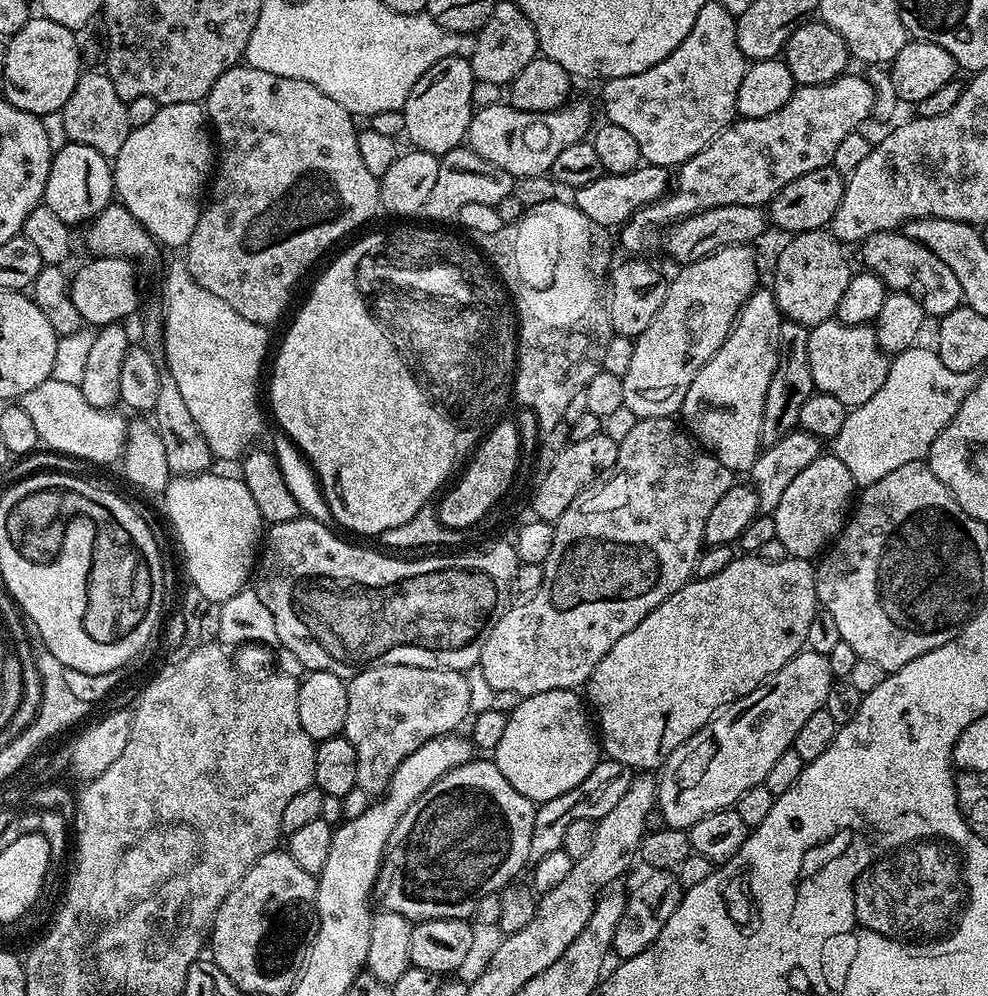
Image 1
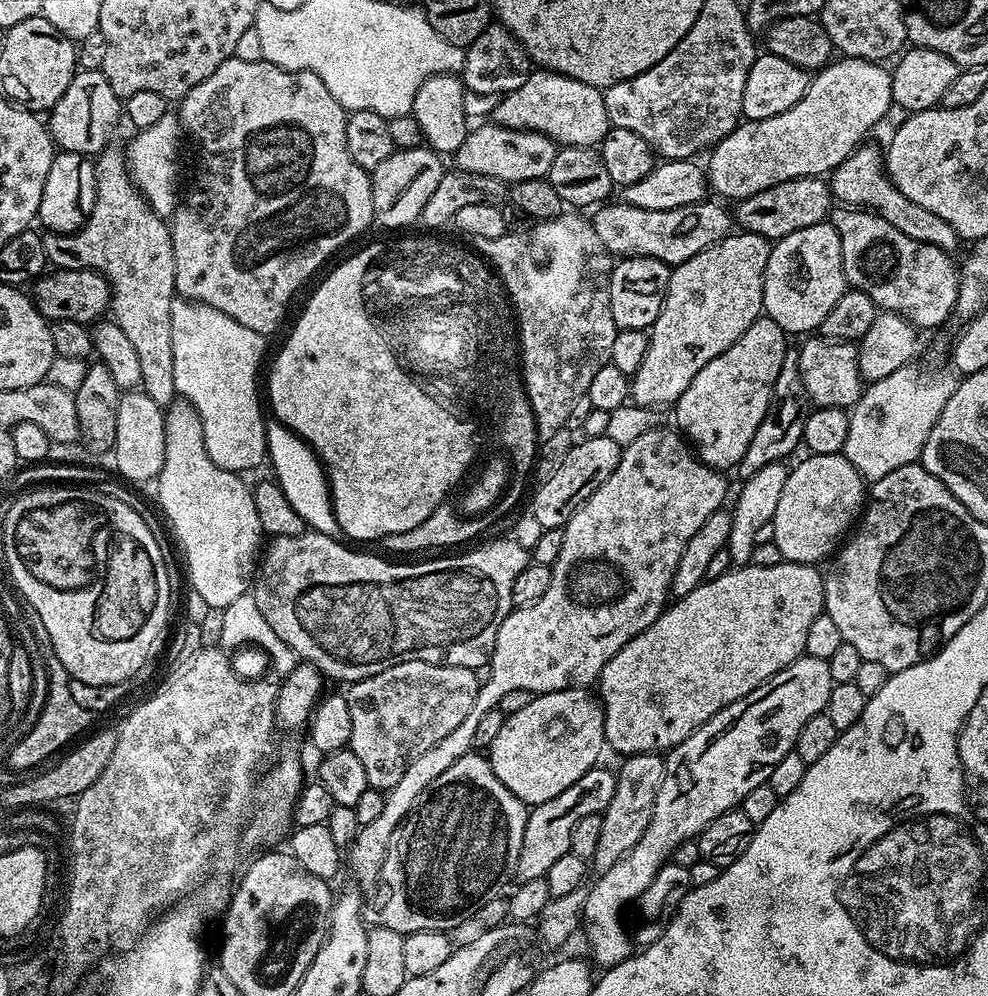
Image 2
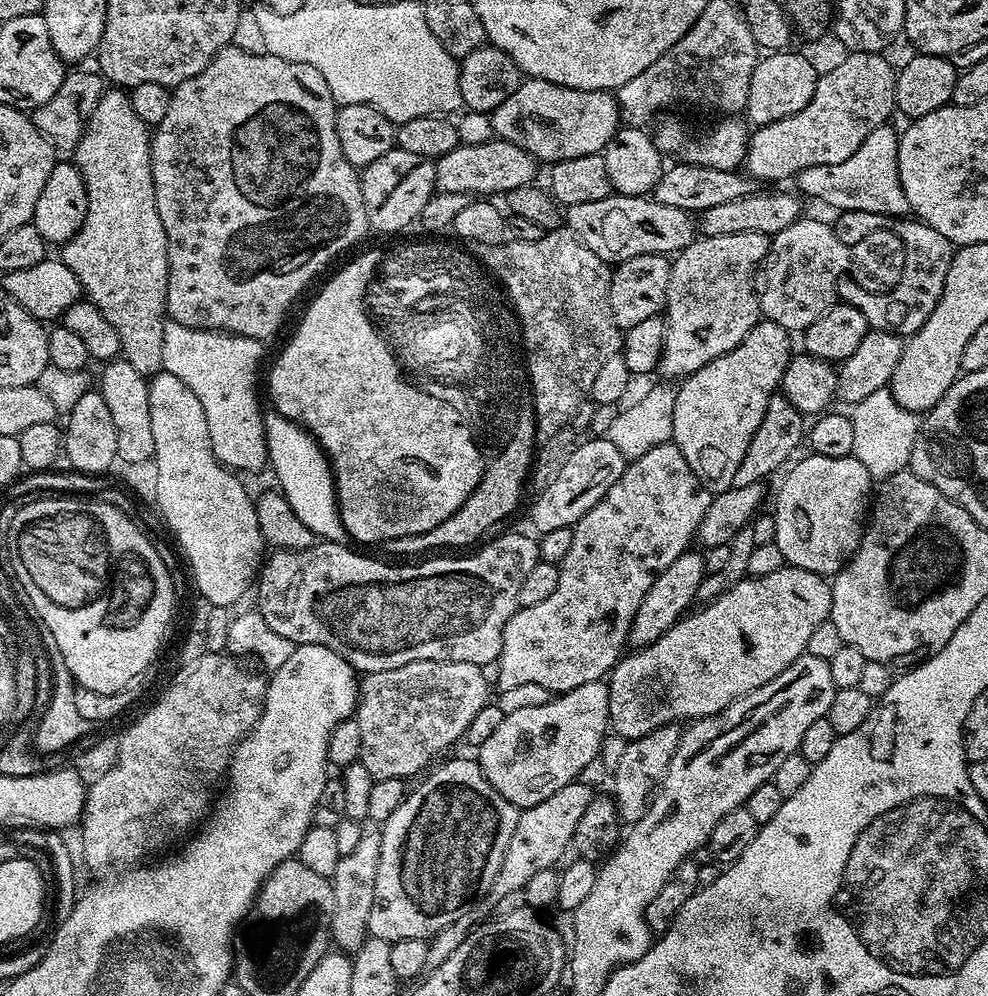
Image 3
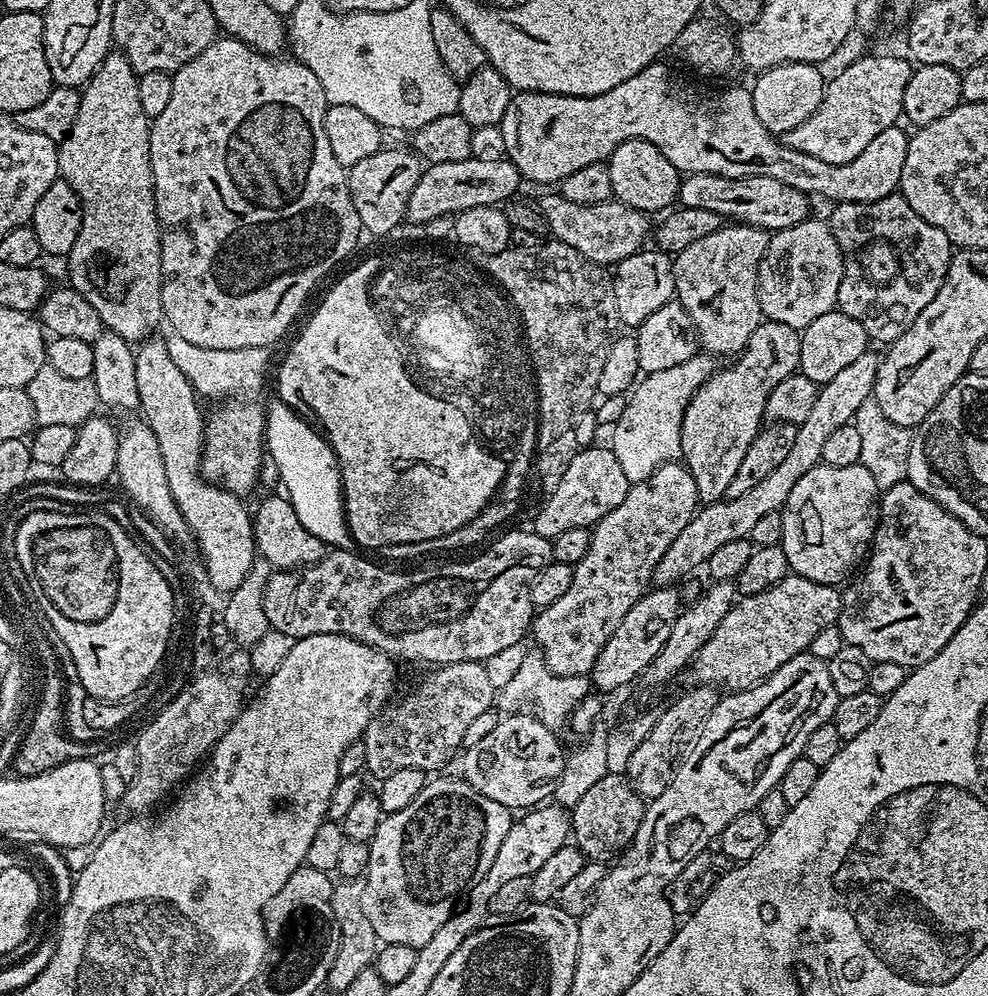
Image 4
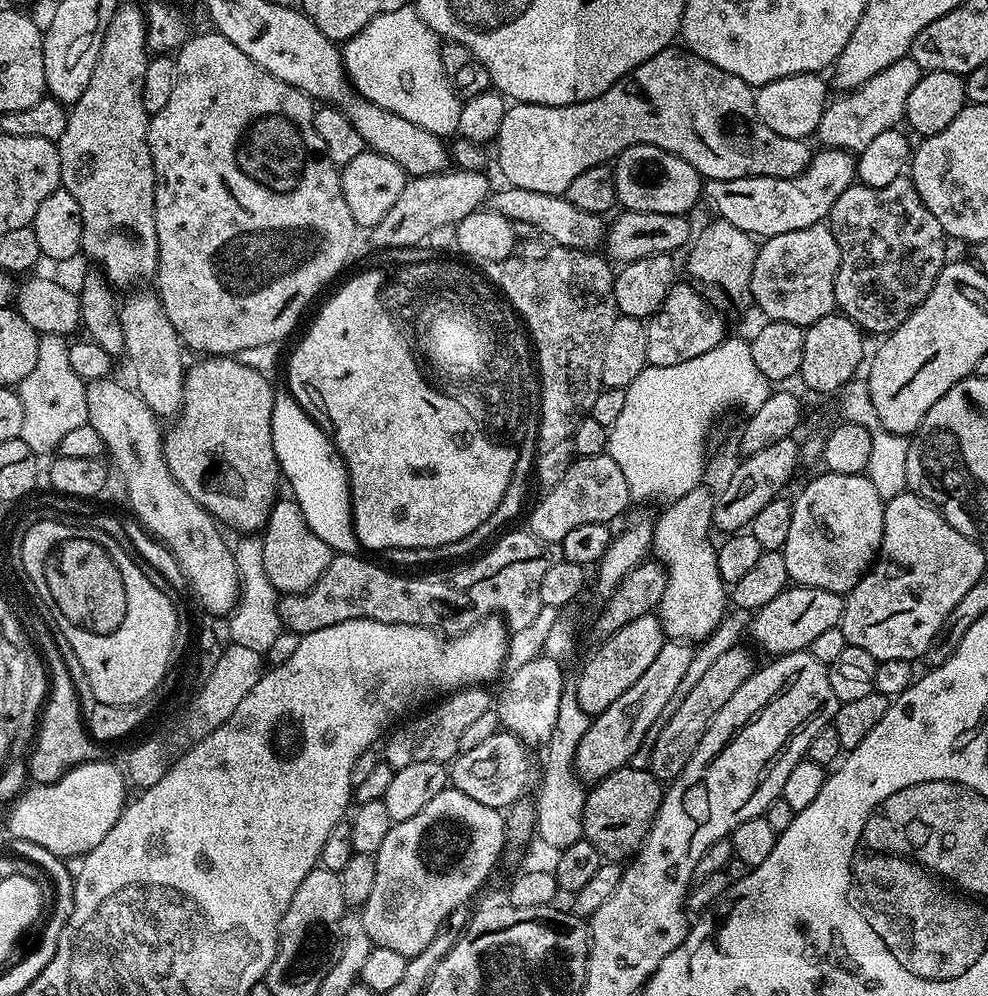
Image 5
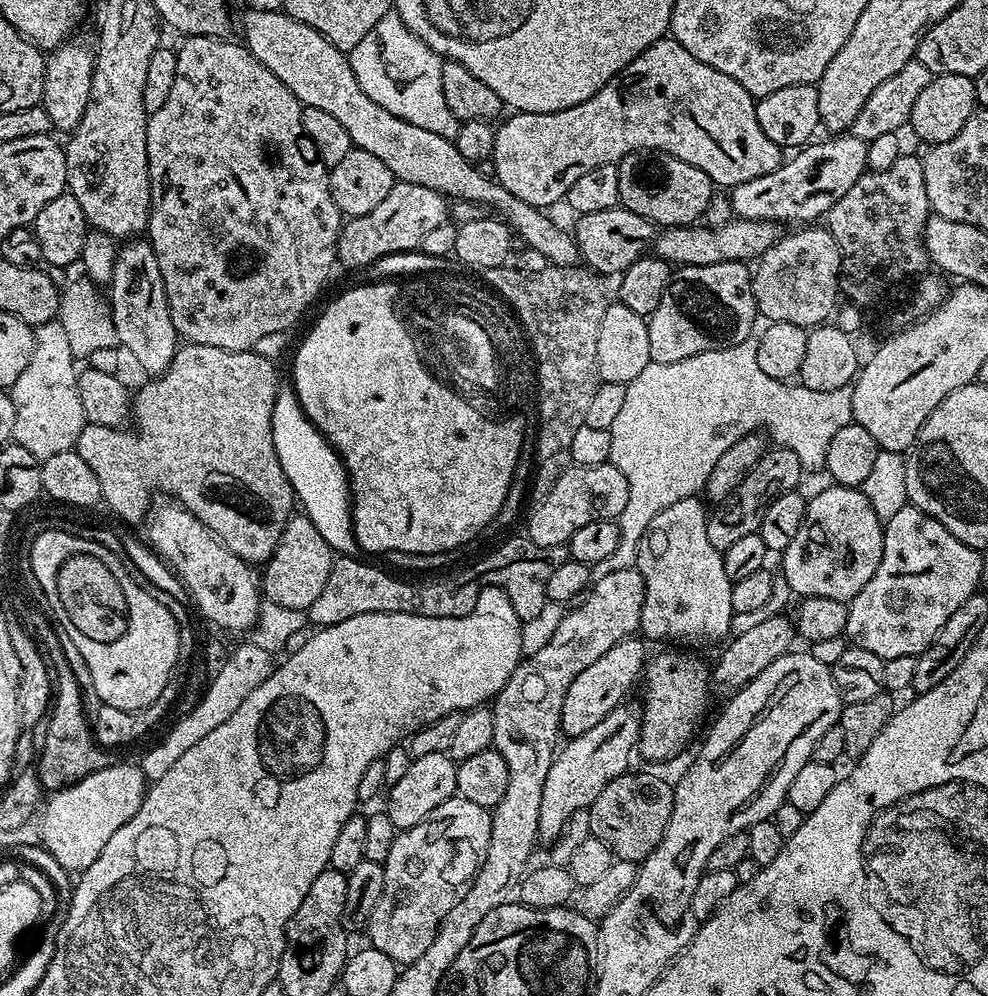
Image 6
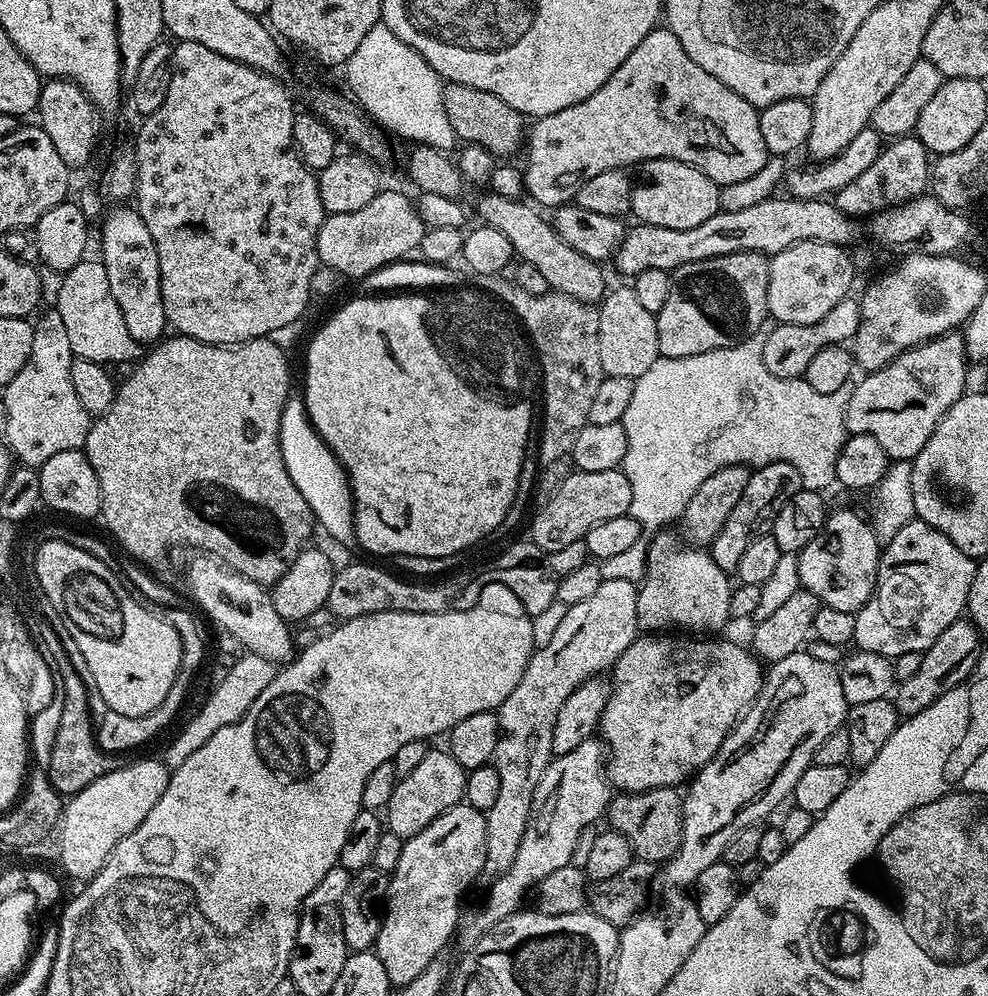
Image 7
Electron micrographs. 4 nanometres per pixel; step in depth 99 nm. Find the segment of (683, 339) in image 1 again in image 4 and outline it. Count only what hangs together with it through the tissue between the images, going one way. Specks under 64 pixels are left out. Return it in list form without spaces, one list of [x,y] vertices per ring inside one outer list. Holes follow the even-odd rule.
[[[732,222],[675,253],[672,262],[675,299],[686,310],[699,347],[705,353],[731,357],[743,352],[750,334],[762,323],[756,275],[768,238],[769,233],[763,228]]]

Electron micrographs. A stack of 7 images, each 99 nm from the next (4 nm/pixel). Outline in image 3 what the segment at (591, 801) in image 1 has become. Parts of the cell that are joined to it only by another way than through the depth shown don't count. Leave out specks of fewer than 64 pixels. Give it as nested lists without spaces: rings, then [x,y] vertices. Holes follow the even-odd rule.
[[[573,782],[562,786],[562,790],[554,790],[550,798],[542,798],[542,802],[521,811],[518,826],[514,826],[514,835],[510,837],[510,846],[506,846],[506,858],[502,858],[502,870],[498,870],[498,878],[494,878],[494,886],[490,886],[487,896],[469,904],[462,918],[450,922],[450,926],[443,928],[437,936],[431,937],[428,945],[429,969],[442,966],[442,962],[446,962],[446,958],[450,958],[450,954],[454,954],[454,950],[458,950],[458,946],[466,942],[473,928],[495,913],[498,898],[503,898],[511,892],[523,892],[526,882],[530,882],[530,878],[534,878],[538,870],[556,868],[565,859],[563,856],[572,848],[574,830],[578,827],[586,806],[590,806],[593,795],[593,785]]]

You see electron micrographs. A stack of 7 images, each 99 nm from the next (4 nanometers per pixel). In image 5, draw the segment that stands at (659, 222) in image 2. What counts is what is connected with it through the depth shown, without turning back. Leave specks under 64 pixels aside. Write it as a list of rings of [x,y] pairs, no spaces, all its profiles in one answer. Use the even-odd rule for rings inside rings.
[[[503,186],[489,191],[484,199],[483,207],[492,212],[502,214],[507,220],[526,222],[534,226],[534,230],[541,237],[549,236],[553,245],[561,248],[577,248],[583,252],[591,252],[603,245],[606,235],[606,220],[598,214],[586,214],[586,210],[578,210],[578,206],[570,206],[570,202],[563,196],[554,194],[537,194],[534,190],[522,190],[511,186]]]

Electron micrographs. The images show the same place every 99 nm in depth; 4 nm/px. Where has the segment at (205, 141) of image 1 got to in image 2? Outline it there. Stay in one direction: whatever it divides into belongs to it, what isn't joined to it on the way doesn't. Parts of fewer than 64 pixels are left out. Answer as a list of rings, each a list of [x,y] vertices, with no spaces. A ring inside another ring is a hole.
[[[172,114],[166,115],[159,122],[154,122],[154,126],[139,129],[135,135],[136,137],[129,144],[126,144],[126,155],[132,179],[135,180],[137,188],[144,196],[144,201],[155,212],[165,218],[171,217],[182,196],[182,188],[180,192],[180,140],[182,141],[182,132],[178,127],[177,117]]]

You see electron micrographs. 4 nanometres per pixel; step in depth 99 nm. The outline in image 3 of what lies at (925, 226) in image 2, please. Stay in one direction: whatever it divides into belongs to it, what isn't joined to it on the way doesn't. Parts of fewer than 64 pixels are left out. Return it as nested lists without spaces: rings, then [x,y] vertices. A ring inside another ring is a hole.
[[[888,124],[878,126],[869,134],[866,142],[862,142],[862,146],[854,150],[850,158],[846,158],[846,162],[834,162],[830,166],[810,166],[796,175],[795,187],[801,197],[809,196],[828,208],[836,208],[837,213],[862,210],[889,218],[907,217],[910,209],[898,174],[899,141],[897,129],[892,129]]]

